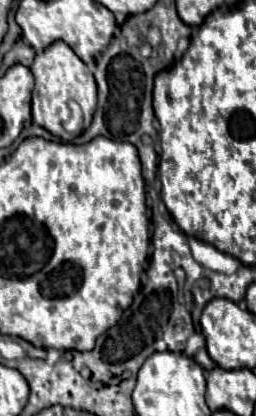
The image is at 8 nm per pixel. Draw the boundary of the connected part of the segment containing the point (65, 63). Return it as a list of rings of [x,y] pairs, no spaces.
[[[53,42],[49,48],[45,48],[41,54],[35,56],[35,62],[31,66],[31,72],[35,76],[35,90],[33,90],[33,120],[49,130],[53,136],[59,136],[61,140],[71,140],[73,136],[65,132],[63,122],[69,120],[69,100],[75,100],[83,114],[85,114],[85,128],[91,124],[93,112],[97,108],[97,84],[93,78],[93,72],[83,64],[83,60],[65,44],[65,42]]]

